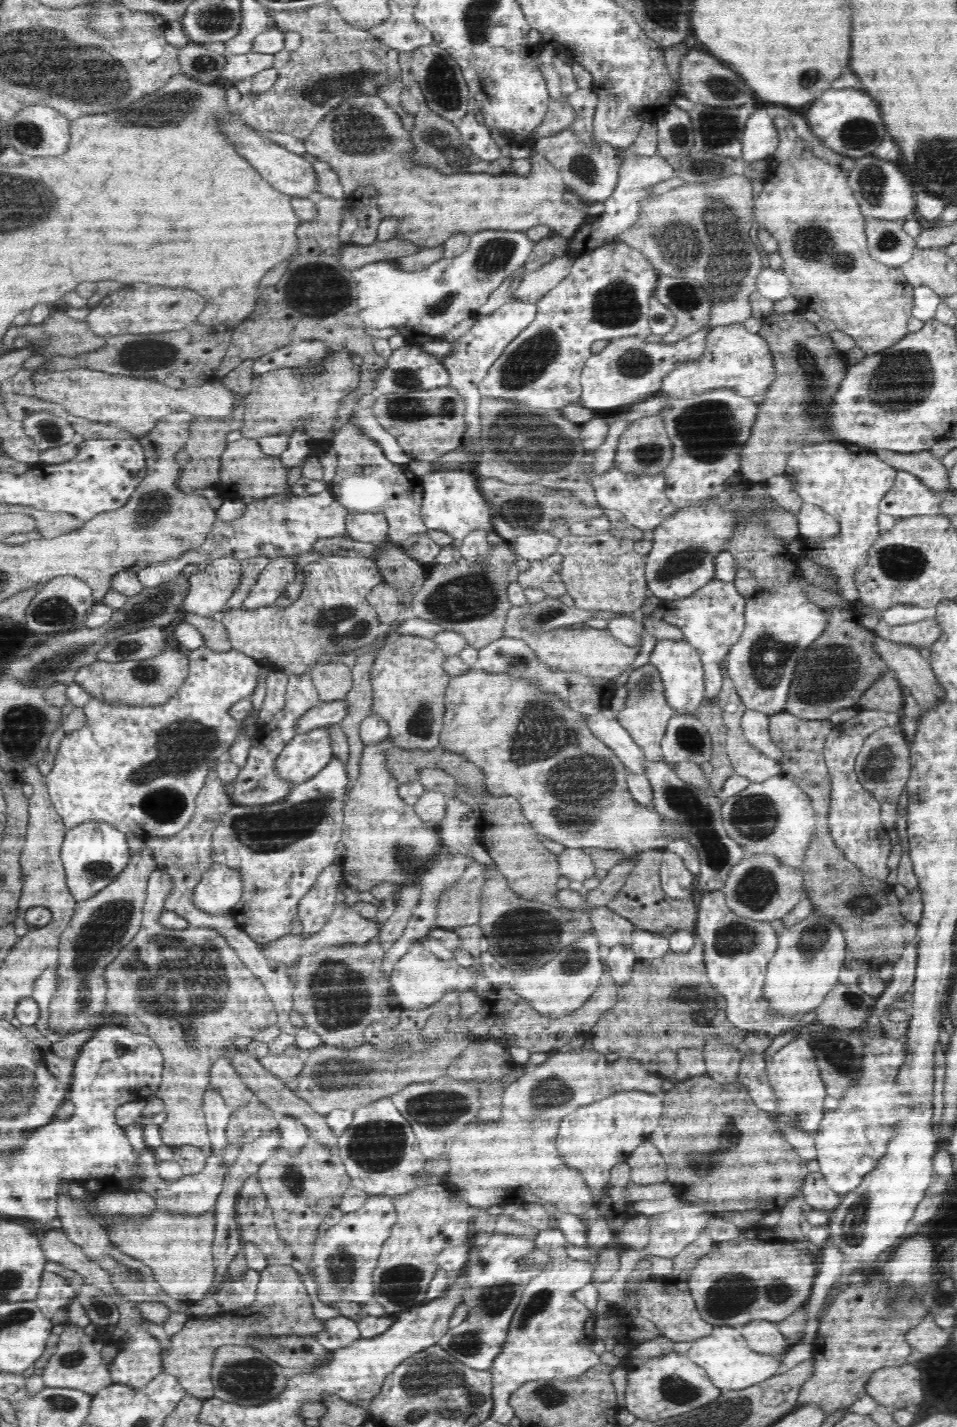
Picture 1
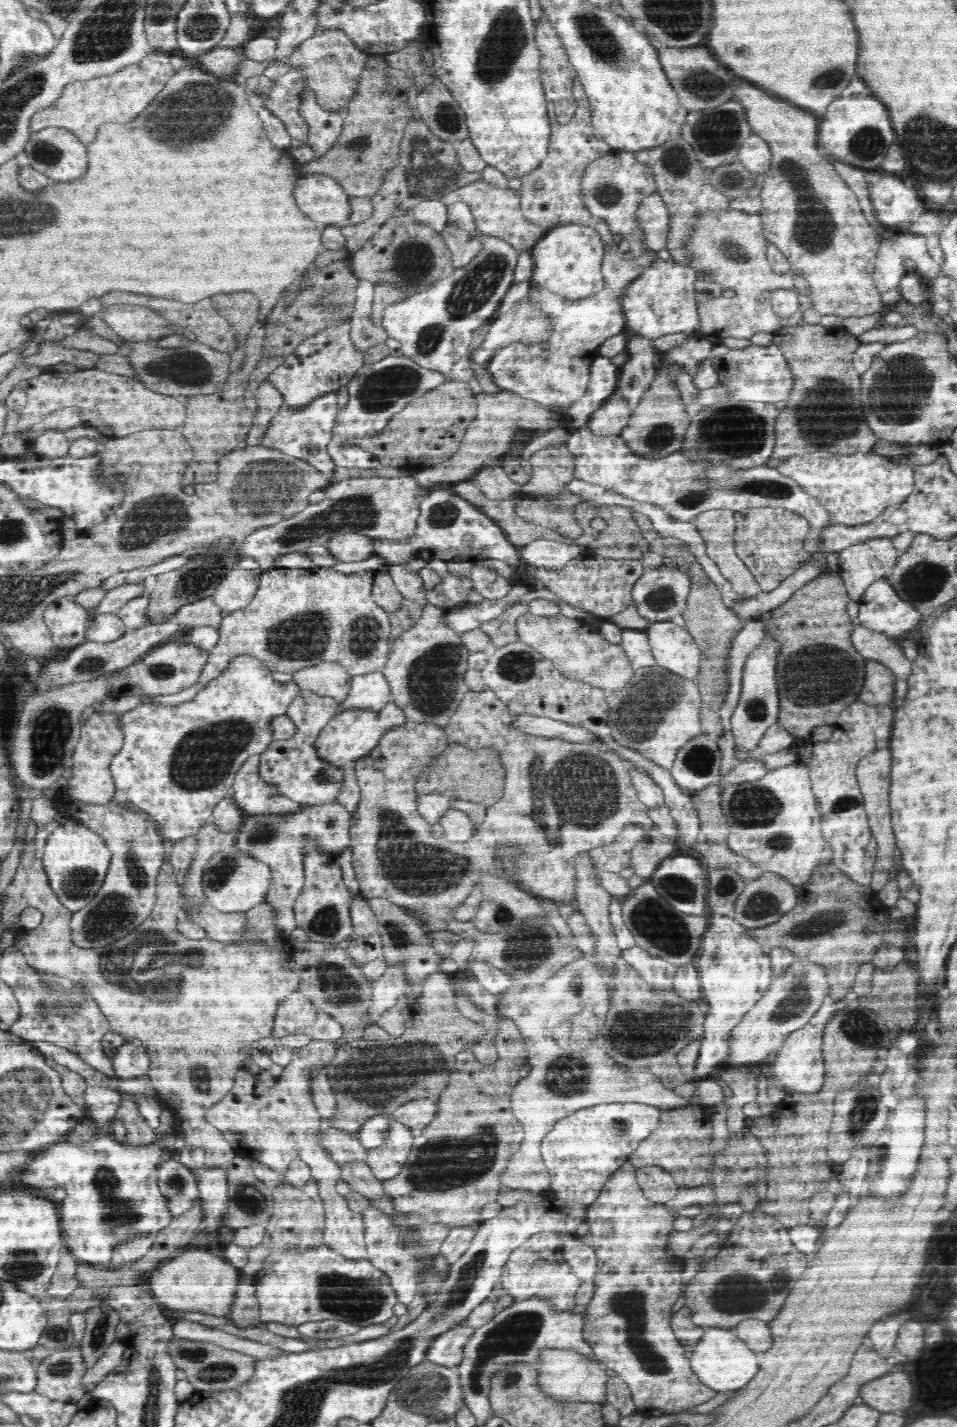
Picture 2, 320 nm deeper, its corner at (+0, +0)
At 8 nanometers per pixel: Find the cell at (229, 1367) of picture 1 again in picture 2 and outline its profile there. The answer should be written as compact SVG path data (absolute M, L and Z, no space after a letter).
M172 1336L167 1344L167 1352L172 1358L175 1367L184 1370L186 1379L197 1391L214 1392L227 1391L242 1386L254 1374L254 1363L257 1361L253 1356L228 1350L210 1342L199 1340L184 1340L178 1336Z

